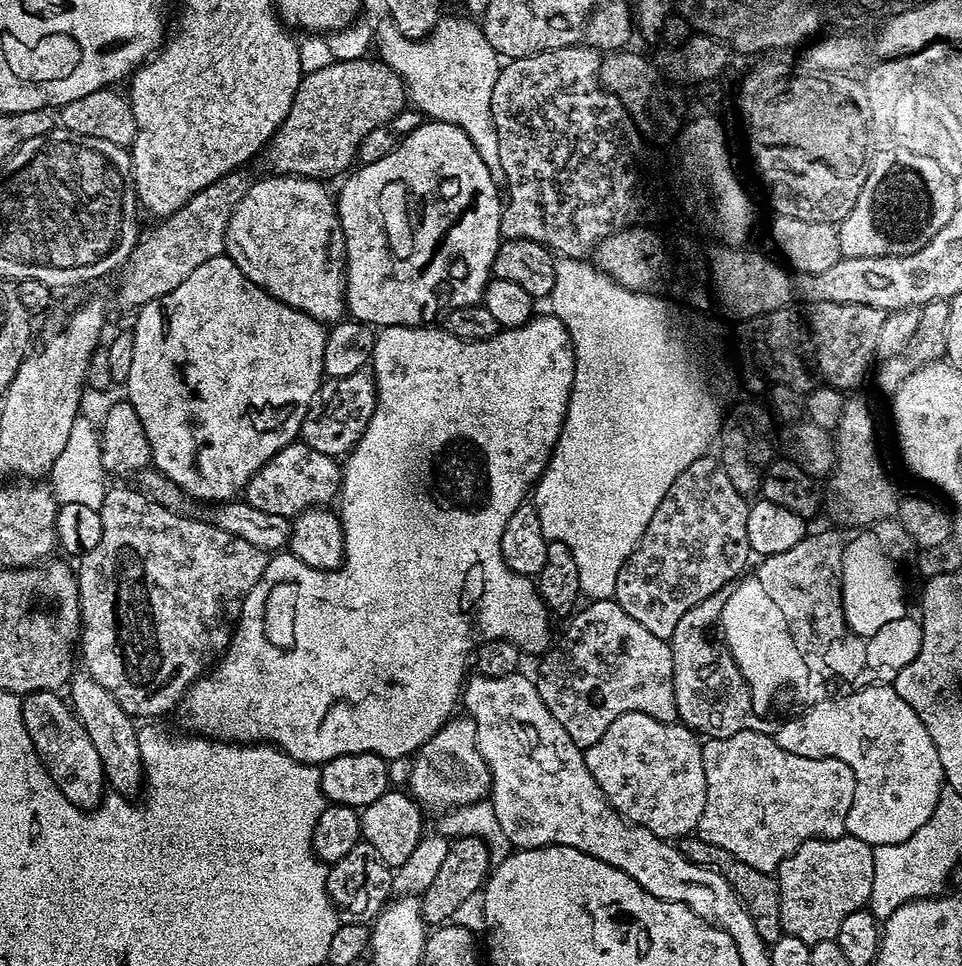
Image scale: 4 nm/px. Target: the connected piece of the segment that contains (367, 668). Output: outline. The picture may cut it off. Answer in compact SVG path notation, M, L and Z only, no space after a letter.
M545 314L545 316L533 315L522 326L497 331L486 340L459 340L439 327L436 327L437 329L432 327L436 326L413 326L411 328L390 326L389 328L380 328L376 332L376 341L372 347L372 359L370 361L370 375L376 386L376 405L362 438L352 447L352 451L343 457L342 471L340 473L340 494L338 497L340 512L338 511L338 519L340 521L340 530L344 535L344 562L334 572L323 572L314 566L306 566L306 562L297 560L291 554L276 554L269 559L262 578L250 590L250 594L246 594L246 598L242 602L240 617L237 618L234 625L232 640L228 643L228 649L216 661L211 671L201 676L184 693L182 701L184 720L193 728L193 730L191 729L193 733L199 734L204 738L235 742L237 744L271 744L280 748L290 758L294 758L303 764L322 766L328 760L338 758L342 754L362 754L363 752L373 752L384 757L389 762L395 762L395 760L402 759L403 756L405 758L411 757L453 715L454 709L452 707L458 704L461 699L462 689L466 683L464 667L467 664L469 667L470 657L475 653L479 640L508 640L524 654L540 651L540 653L543 653L549 647L548 619L550 619L550 613L546 605L544 605L544 599L540 596L535 583L529 577L520 576L517 572L511 572L506 566L500 550L500 539L502 538L502 530L506 530L506 522L510 522L510 514L514 514L514 510L518 510L518 506L525 503L526 497L533 491L536 481L539 480L544 469L547 468L548 459L552 456L552 447L560 437L560 430L564 425L565 410L568 408L568 394L572 385L572 351L569 341L566 339L563 325L560 324L556 316L551 314Z

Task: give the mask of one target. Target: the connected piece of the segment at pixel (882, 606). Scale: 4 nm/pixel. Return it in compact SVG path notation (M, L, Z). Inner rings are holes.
M861 534L845 547L842 558L841 600L844 622L851 635L867 640L885 624L907 615L908 608L904 600L900 574L878 539L868 534Z

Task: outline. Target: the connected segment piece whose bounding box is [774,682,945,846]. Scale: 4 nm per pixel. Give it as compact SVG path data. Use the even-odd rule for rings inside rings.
M873 682L868 686L841 700L817 699L811 706L805 707L808 709L797 720L788 720L784 725L781 723L776 729L774 741L789 756L846 762L846 766L854 772L856 785L852 809L850 814L846 814L845 833L873 846L897 844L906 842L918 826L926 826L930 814L934 814L934 806L940 800L945 783L944 771L938 762L938 750L934 750L934 742L926 734L918 714L902 702L895 687Z

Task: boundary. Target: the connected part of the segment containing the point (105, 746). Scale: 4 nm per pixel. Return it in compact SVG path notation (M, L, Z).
M82 674L75 677L69 685L68 698L80 724L90 735L98 756L102 759L104 777L107 785L117 794L133 797L144 782L144 763L141 762L141 748L138 746L138 730L135 721L128 716L117 700L92 677Z

